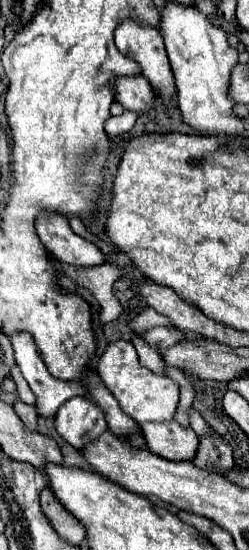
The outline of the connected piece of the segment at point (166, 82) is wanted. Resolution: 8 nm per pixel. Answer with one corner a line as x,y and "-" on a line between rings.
124,21
116,33
116,47
142,65
142,75
158,91
160,99
168,103
174,93
174,75
160,31
150,25
136,25
136,21

